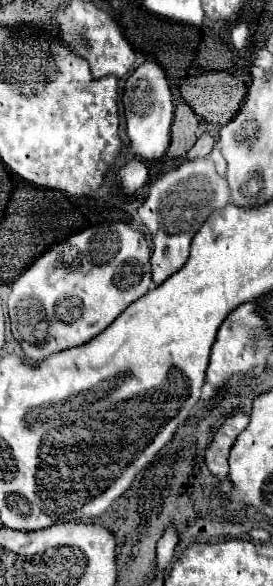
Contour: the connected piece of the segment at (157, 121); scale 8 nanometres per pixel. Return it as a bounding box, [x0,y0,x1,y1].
[122,61,174,161]

